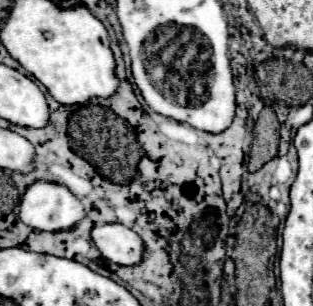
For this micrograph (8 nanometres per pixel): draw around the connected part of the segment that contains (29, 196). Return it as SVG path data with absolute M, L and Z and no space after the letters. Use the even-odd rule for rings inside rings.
M33 182L21 196L19 218L37 230L71 230L83 216L83 204L69 188L55 182Z

